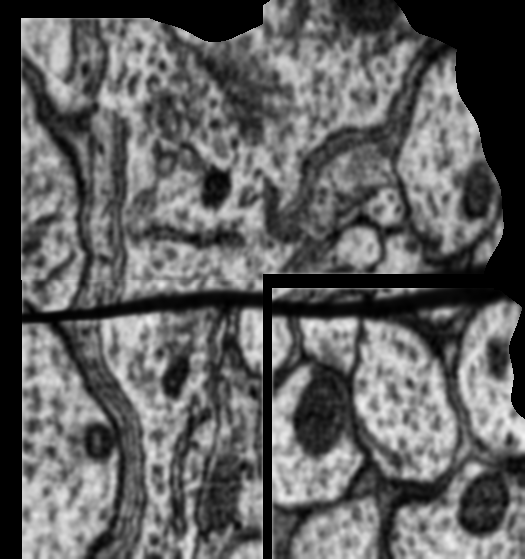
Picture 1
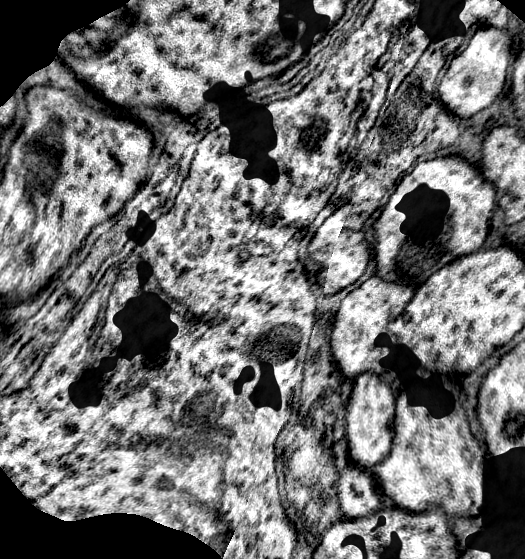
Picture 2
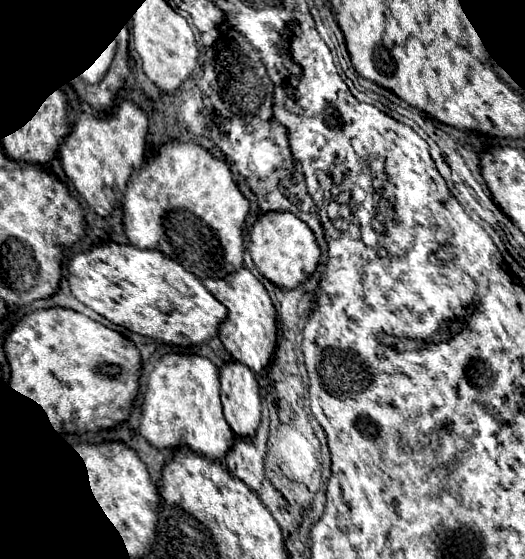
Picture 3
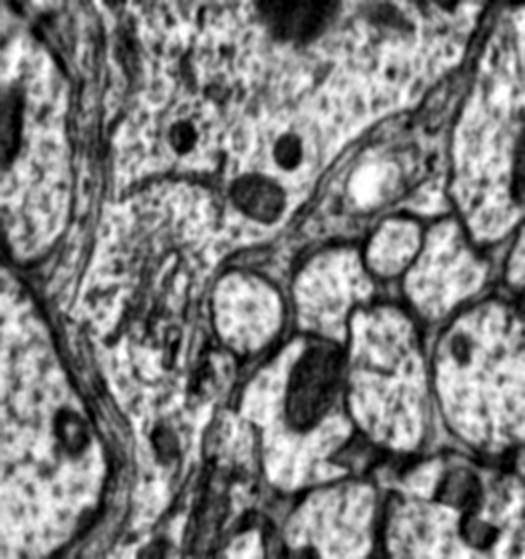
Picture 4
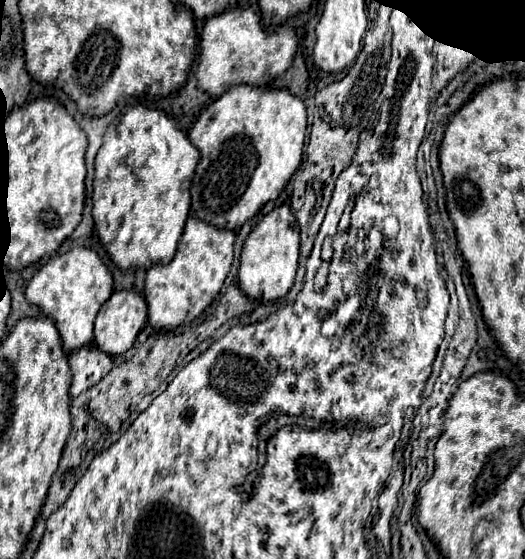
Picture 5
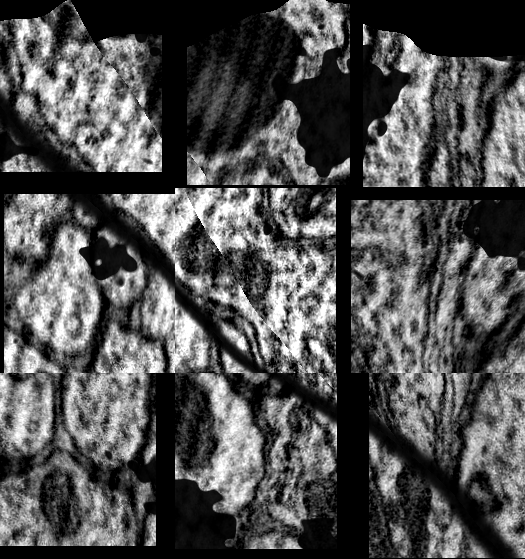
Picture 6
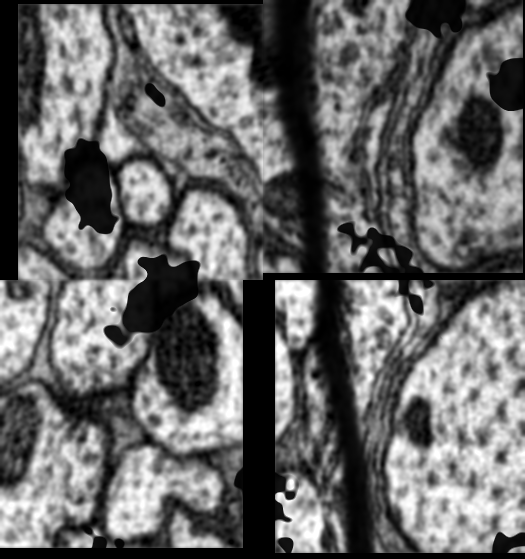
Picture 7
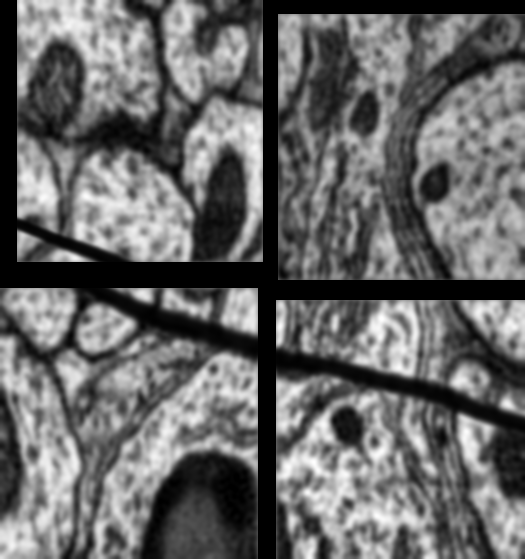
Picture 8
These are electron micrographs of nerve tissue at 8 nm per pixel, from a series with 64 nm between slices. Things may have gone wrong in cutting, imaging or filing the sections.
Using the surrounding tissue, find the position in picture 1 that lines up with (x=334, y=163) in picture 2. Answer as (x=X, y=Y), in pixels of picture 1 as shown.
(x=205, y=381)

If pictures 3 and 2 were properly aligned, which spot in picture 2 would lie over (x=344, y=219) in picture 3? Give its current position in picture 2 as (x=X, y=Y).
(x=290, y=222)

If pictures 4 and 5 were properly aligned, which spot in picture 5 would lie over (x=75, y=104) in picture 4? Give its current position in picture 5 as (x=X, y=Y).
(x=422, y=492)

